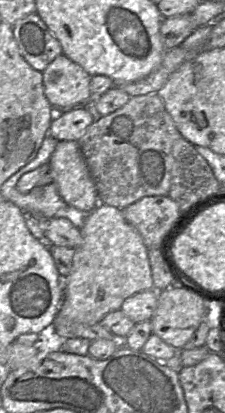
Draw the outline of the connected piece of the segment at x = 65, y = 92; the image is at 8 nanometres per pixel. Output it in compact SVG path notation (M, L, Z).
M63 53L57 56L44 71L44 94L55 112L84 106L91 99L91 76Z

